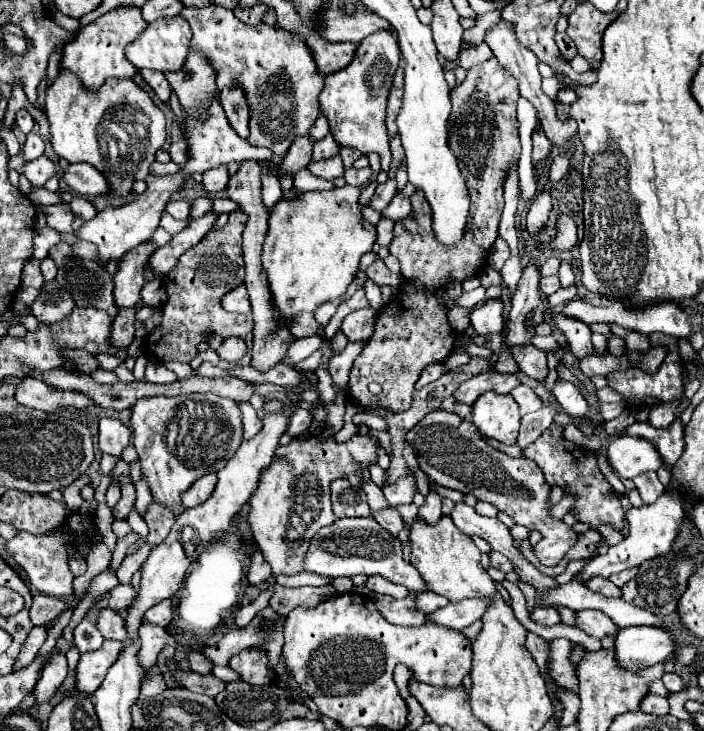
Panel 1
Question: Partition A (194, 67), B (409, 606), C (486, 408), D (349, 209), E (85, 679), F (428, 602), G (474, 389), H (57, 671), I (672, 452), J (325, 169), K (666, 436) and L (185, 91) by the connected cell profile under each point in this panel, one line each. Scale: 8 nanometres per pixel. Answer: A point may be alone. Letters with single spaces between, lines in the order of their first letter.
A L
B
C
D
E
F
G
H
I K
J

